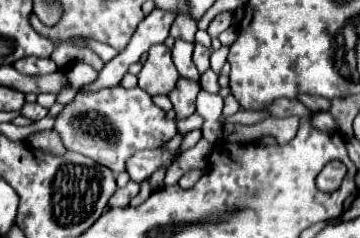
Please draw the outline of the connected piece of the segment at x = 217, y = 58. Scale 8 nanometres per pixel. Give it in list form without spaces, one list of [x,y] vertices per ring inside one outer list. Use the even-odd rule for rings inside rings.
[[[223,45],[221,49],[217,49],[217,51],[213,51],[211,53],[211,69],[213,71],[221,71],[221,67],[223,67],[223,63],[227,61],[227,53],[229,53],[229,47],[227,45]]]

